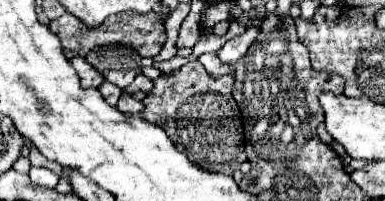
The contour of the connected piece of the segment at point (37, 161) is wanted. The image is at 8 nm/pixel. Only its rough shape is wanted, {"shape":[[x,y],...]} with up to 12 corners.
{"shape":[[35,146],[30,149],[29,160],[32,166],[45,167],[59,176],[62,167],[49,161]]}

